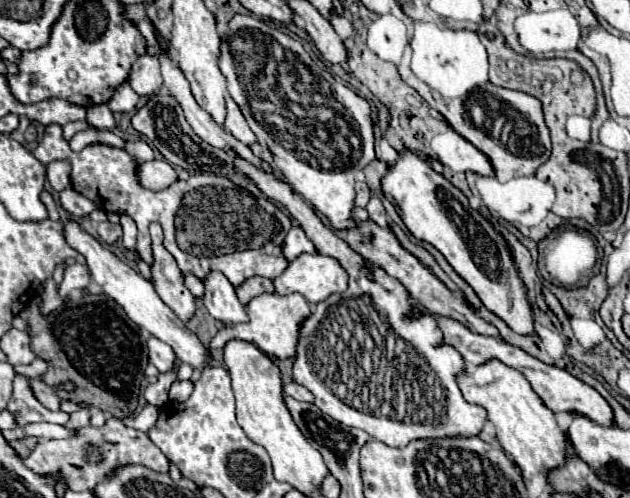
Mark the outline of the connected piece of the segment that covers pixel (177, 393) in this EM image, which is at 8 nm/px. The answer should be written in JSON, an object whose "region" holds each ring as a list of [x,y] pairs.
{"region":[[[181,380],[181,382],[174,382],[169,390],[169,401],[186,401],[191,395],[193,387],[193,382],[191,382],[191,380]]]}

